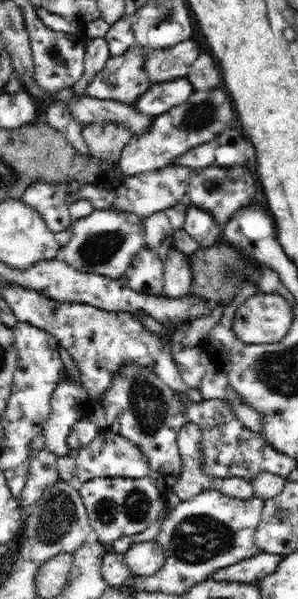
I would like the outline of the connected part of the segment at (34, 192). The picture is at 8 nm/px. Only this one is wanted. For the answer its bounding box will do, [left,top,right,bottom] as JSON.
[21,180,71,233]

